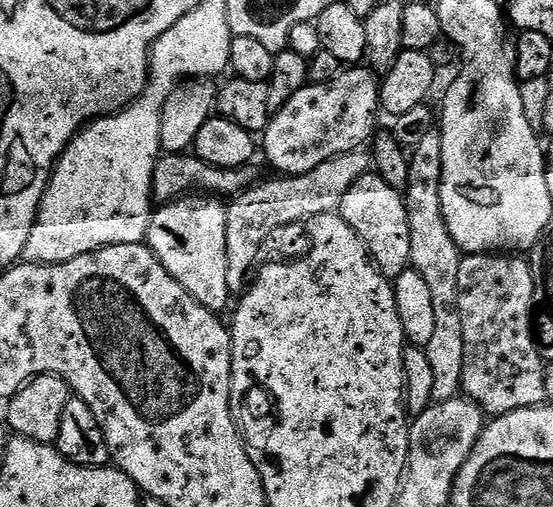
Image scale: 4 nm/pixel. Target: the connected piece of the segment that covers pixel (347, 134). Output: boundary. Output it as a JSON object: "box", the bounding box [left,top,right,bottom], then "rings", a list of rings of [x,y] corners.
{"box":[262,65,380,176],"rings":[[[356,65],[341,70],[327,81],[309,82],[308,86],[298,89],[298,93],[294,93],[294,97],[290,97],[290,101],[286,101],[286,105],[278,108],[269,119],[268,127],[262,133],[262,155],[268,158],[269,165],[276,170],[273,172],[281,176],[305,175],[342,153],[363,148],[377,130],[376,111],[380,110],[380,83],[367,66]]]}

